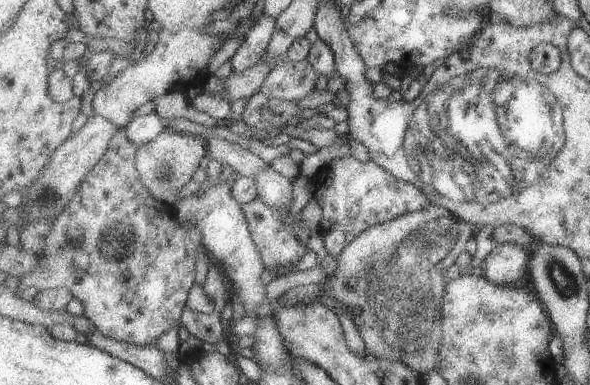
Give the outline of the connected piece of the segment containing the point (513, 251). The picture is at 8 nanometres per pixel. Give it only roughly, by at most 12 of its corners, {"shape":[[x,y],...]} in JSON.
{"shape":[[494,244],[481,263],[499,285],[529,277],[525,246]]}

